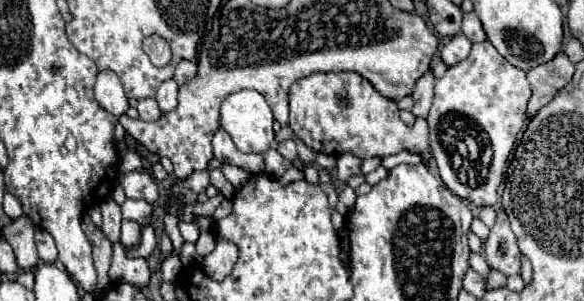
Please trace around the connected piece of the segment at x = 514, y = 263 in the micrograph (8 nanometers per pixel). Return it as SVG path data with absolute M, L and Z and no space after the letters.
M498 210L496 224L484 242L484 254L490 268L500 270L506 276L520 274L520 248L510 230L504 210Z

